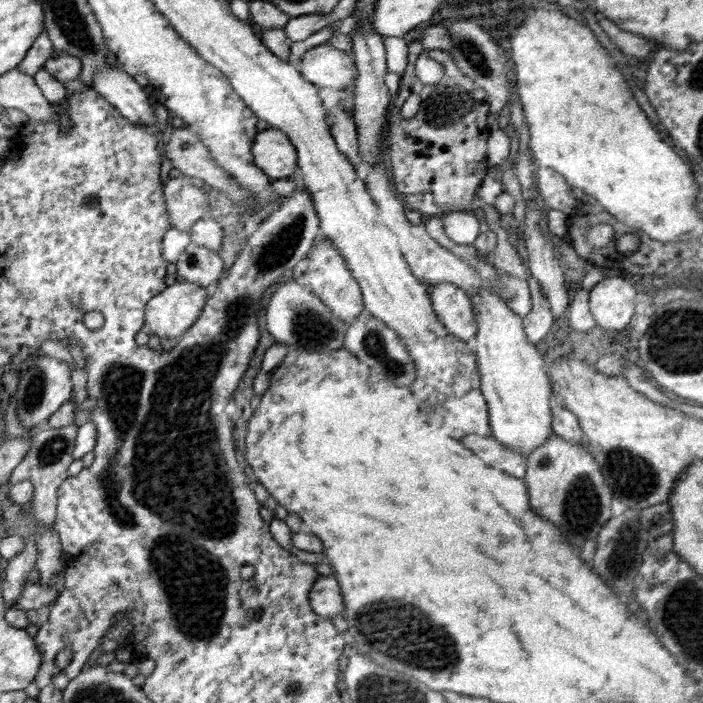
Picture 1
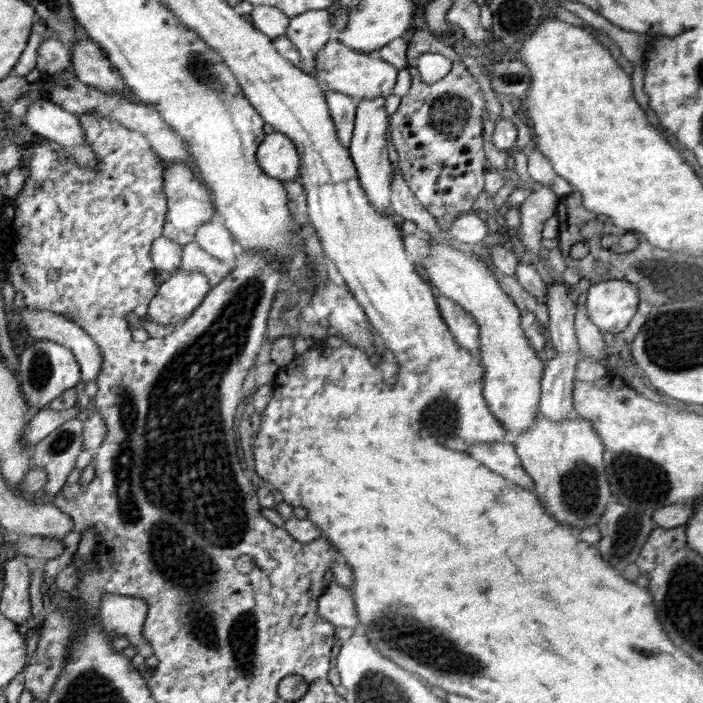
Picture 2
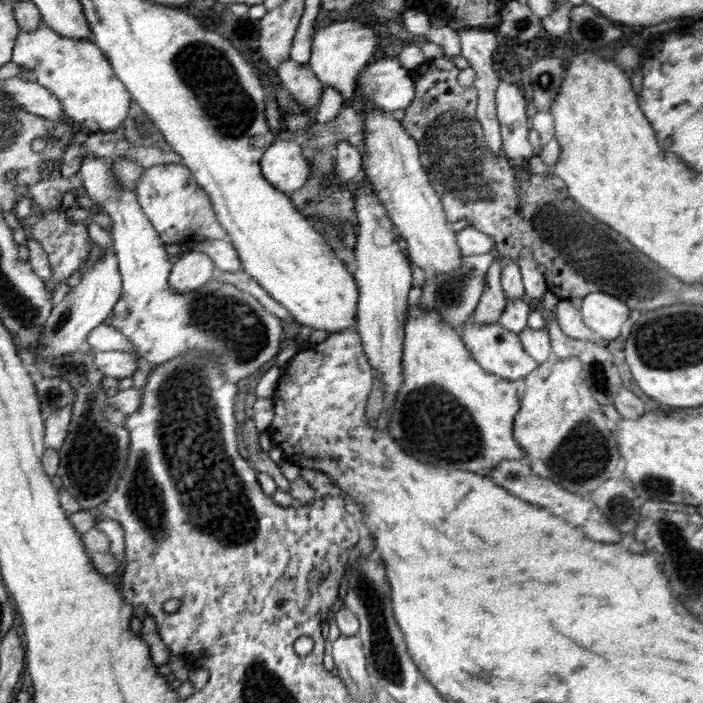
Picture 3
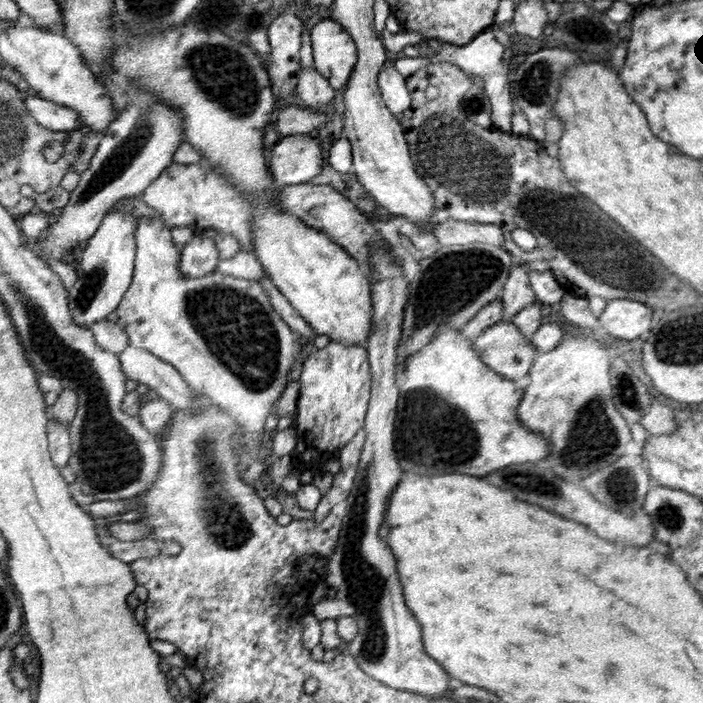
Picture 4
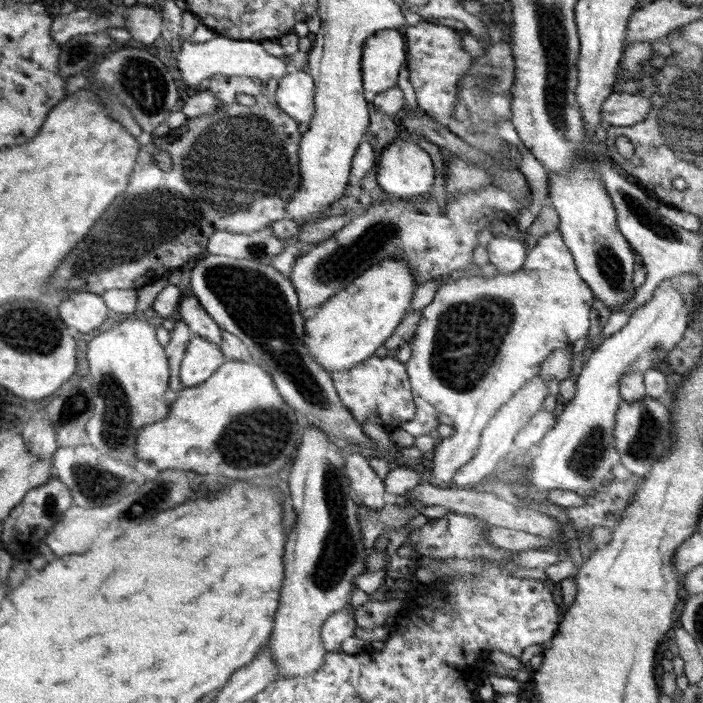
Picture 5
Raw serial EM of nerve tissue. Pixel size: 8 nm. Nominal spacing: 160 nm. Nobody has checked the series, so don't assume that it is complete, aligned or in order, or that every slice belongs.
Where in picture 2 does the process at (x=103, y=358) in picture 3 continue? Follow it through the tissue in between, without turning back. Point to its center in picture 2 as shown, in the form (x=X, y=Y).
(x=46, y=326)

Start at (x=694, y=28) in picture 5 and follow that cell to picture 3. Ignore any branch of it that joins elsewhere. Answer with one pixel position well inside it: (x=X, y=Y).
(x=75, y=70)

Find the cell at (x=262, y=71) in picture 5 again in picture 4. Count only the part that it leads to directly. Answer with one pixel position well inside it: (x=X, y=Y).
(x=482, y=57)

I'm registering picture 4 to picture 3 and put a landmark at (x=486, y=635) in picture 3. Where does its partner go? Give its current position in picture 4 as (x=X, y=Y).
(x=499, y=626)

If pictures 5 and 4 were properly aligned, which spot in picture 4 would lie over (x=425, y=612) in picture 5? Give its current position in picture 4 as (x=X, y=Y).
(x=268, y=614)

